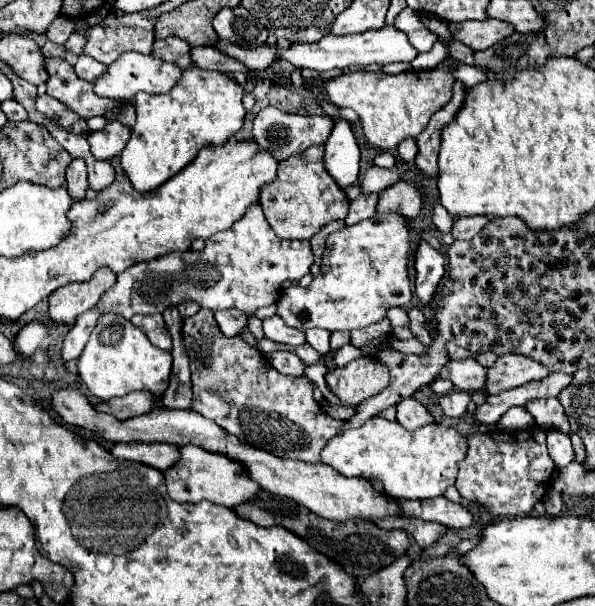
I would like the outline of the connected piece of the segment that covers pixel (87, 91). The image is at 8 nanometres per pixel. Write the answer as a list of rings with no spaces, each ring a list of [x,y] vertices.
[[[45,58],[45,68],[49,72],[47,94],[65,102],[73,112],[83,118],[103,116],[103,112],[119,112],[125,102],[101,98],[93,92],[93,84],[79,80],[73,66],[63,58]]]

